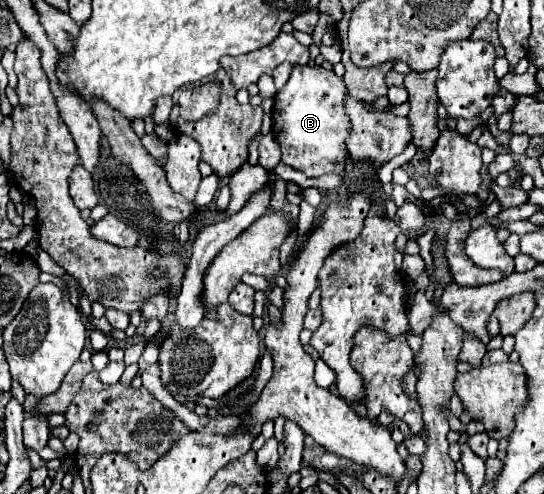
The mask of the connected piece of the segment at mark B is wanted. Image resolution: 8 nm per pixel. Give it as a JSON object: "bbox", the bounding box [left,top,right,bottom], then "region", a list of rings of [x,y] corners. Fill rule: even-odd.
{"bbox":[274,66,350,176],"region":[[[292,66],[290,80],[274,96],[274,136],[282,146],[282,162],[304,172],[306,176],[322,176],[330,172],[344,172],[346,136],[350,120],[344,110],[346,86],[332,70],[322,66]]]}

